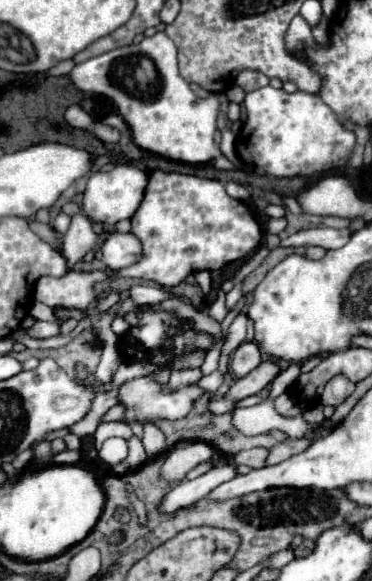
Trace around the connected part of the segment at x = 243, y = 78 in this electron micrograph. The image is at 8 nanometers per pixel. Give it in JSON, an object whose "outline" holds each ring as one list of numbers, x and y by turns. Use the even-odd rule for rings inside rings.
{"outline":[[250,69,242,71,242,73,236,77,236,85,240,85,246,93,250,93,250,91,254,91,254,89,258,89,258,87,268,85,268,81,270,81,270,79,268,79,264,73,260,73,260,71,250,71]]}

